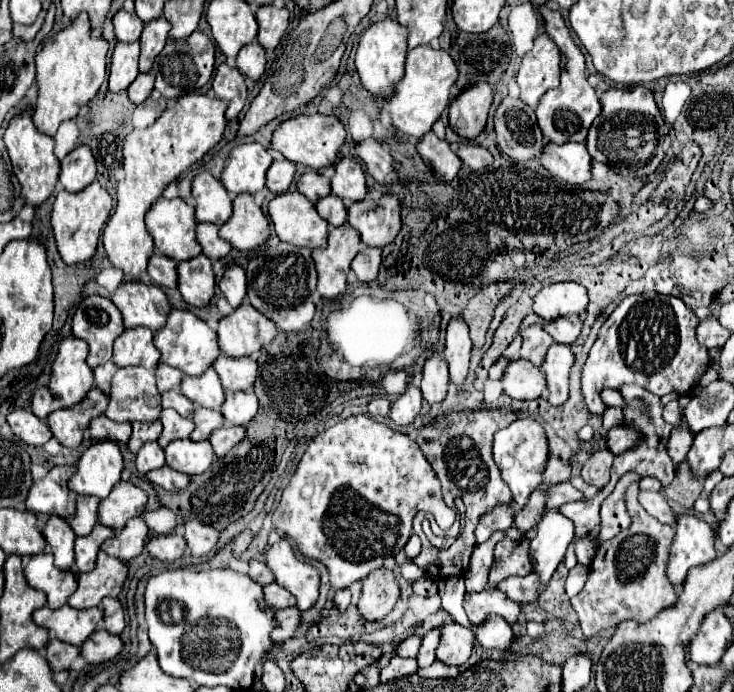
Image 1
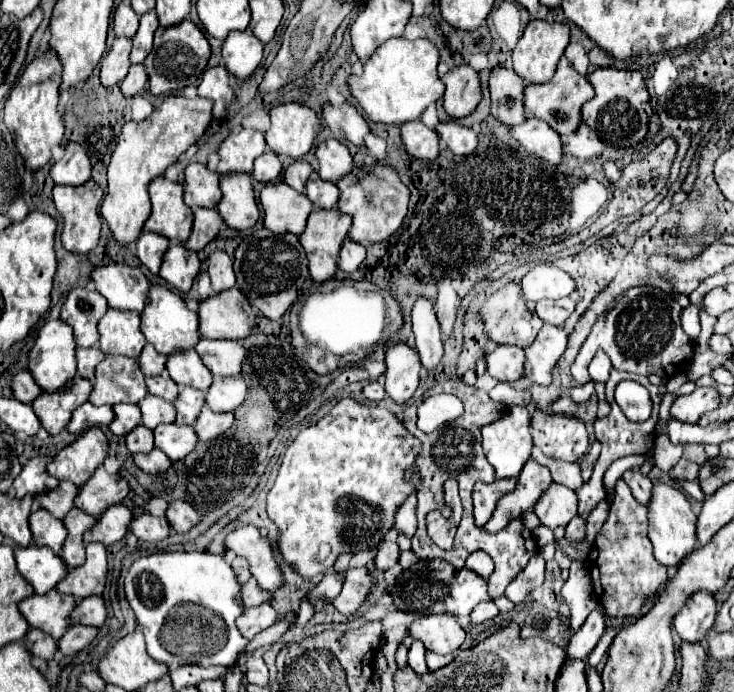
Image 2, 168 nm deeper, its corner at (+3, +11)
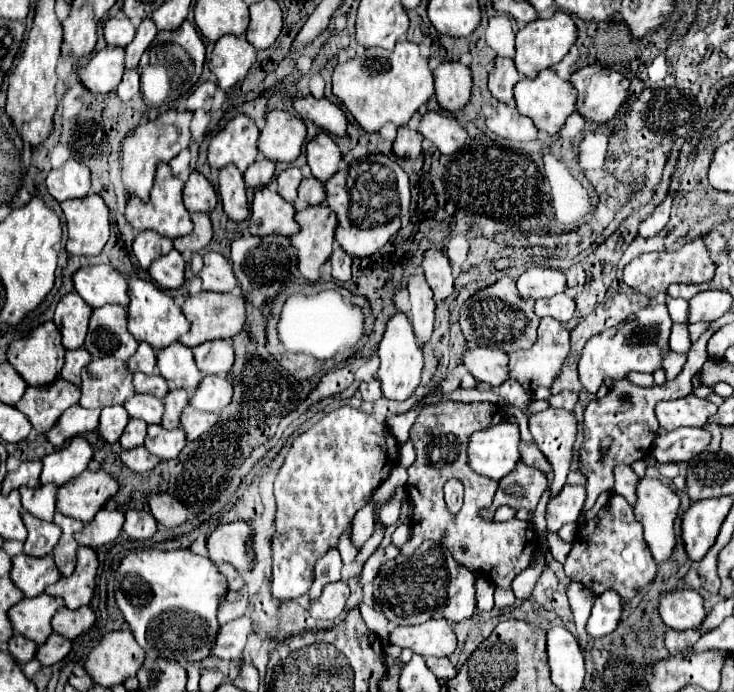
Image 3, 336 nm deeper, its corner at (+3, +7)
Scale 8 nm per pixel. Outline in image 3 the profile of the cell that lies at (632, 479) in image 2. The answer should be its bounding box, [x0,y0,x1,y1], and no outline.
[615,464,639,506]

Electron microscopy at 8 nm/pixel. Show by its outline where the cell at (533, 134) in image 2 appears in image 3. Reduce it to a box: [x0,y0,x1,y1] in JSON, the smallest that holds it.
[487,102,539,142]

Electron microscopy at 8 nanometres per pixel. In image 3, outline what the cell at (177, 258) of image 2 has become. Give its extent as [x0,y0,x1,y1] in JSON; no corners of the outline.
[149,250,187,290]

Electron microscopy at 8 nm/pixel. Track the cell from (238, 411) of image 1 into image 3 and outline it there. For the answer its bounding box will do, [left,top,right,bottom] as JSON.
[191,376,233,412]

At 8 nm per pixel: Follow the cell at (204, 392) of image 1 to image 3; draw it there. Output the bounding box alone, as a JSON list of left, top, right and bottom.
[157,342,203,392]

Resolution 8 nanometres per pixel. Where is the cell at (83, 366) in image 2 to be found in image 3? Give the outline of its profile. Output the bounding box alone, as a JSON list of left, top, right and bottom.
[61,348,91,384]

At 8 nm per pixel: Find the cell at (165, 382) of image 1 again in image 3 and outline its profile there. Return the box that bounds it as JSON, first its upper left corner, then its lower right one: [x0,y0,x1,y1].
[129,342,155,374]

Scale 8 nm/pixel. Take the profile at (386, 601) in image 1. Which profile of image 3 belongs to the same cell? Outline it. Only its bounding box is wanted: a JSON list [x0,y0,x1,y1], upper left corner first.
[309,580,349,622]

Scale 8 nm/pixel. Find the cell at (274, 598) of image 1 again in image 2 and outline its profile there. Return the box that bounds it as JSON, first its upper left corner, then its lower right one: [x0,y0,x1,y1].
[241,578,271,606]

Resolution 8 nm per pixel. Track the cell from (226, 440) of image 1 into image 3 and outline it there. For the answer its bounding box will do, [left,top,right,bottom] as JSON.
[181,408,217,440]

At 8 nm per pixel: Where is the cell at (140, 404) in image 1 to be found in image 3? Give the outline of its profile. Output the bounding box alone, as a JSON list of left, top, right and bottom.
[81,356,135,408]

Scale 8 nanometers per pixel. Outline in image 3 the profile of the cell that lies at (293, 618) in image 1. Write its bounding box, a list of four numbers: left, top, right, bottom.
[211,616,255,660]

